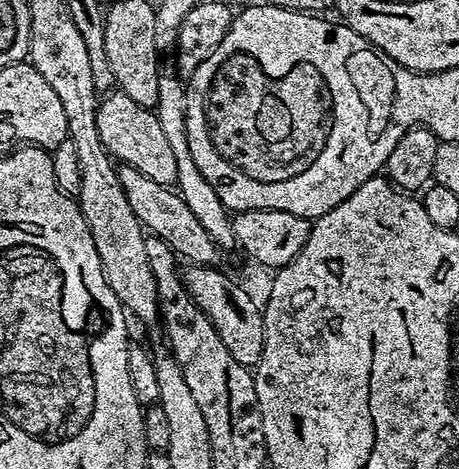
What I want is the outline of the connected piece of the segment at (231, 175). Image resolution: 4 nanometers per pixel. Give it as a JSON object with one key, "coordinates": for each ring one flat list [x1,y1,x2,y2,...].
{"coordinates":[[215,46,197,66,191,67,189,74,192,75,186,78,186,140,190,144,190,156,194,156,198,172,206,176,210,188,218,192,218,200,222,200,229,212,232,212,232,202,240,202,240,211,268,210,268,202,260,198,268,182,260,182,260,178,248,178,248,174,244,174,244,170,240,170,240,166,236,166,236,162,232,162,232,158,228,158,228,154,216,146,216,134,212,134,212,90,216,90,216,82,220,82,220,74,224,74,224,70,220,70,220,62,212,62,216,54,220,54,220,50]]}

